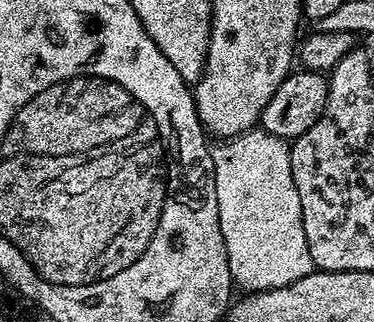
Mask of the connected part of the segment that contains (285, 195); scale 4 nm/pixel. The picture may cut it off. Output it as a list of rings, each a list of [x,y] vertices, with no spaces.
[[[254,129],[244,131],[233,139],[218,142],[212,148],[213,176],[215,177],[215,193],[217,194],[217,216],[219,217],[219,229],[223,233],[223,241],[227,249],[227,261],[229,273],[234,284],[242,287],[242,292],[252,293],[255,291],[269,291],[272,287],[286,287],[291,281],[299,281],[299,277],[307,277],[314,271],[311,253],[307,249],[307,237],[303,233],[303,217],[299,205],[299,189],[295,189],[295,181],[291,177],[291,157],[289,156],[290,144],[286,140],[268,135],[266,131]]]

